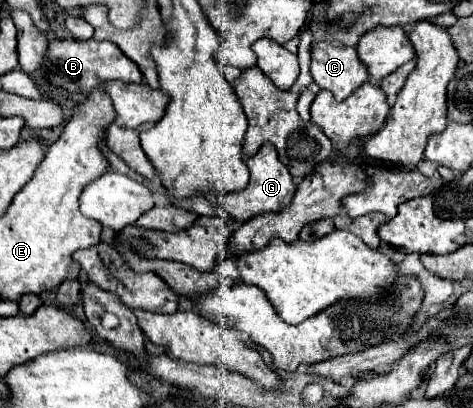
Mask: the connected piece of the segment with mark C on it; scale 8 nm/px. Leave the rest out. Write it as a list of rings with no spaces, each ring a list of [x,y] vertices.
[[[319,41],[311,45],[311,77],[321,89],[331,91],[335,101],[343,101],[347,95],[351,95],[357,87],[361,87],[367,81],[369,73],[365,65],[359,61],[353,47],[343,47],[343,45],[337,47],[333,43]]]

